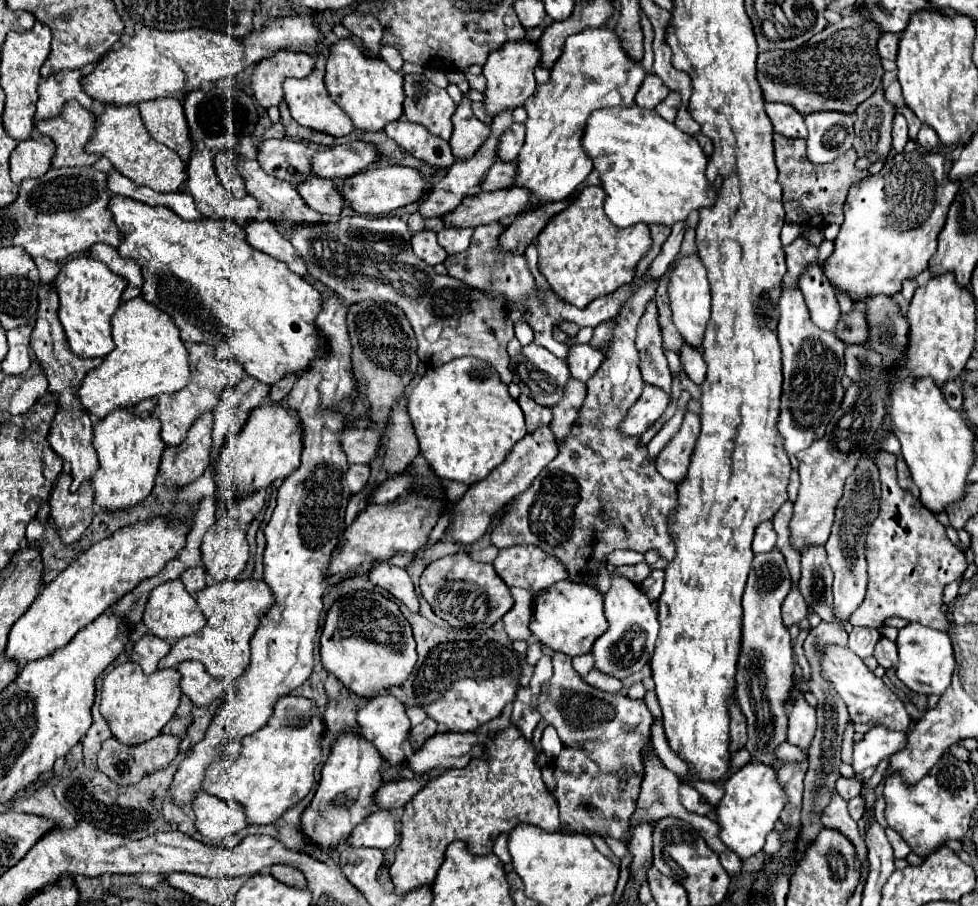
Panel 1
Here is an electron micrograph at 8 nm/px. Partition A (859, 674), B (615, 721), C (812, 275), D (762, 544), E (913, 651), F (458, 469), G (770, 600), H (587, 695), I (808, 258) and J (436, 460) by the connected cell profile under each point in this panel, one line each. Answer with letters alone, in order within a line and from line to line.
A
B H
C
D
E
F J
G
I

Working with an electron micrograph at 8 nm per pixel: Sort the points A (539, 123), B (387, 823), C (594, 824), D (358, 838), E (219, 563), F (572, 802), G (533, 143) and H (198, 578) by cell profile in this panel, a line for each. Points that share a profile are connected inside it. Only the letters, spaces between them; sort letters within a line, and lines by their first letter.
A G
B D
C F
E
H

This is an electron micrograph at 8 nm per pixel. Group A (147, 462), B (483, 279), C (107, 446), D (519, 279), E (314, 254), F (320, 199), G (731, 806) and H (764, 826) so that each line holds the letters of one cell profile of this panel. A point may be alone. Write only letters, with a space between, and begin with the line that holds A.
A C
B D
E
F
G H

